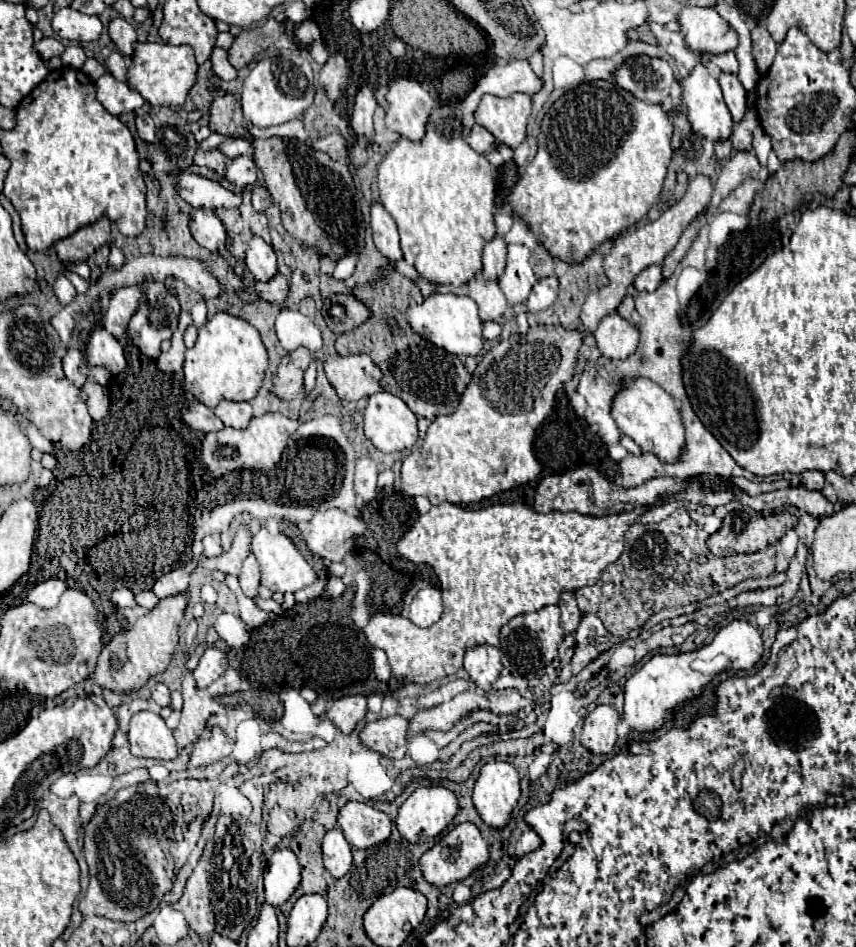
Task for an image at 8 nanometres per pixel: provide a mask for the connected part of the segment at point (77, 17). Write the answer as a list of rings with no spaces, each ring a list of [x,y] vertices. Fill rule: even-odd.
[[[68,6],[54,14],[52,28],[60,38],[74,42],[90,42],[100,38],[102,22],[98,20],[98,16],[88,16]]]

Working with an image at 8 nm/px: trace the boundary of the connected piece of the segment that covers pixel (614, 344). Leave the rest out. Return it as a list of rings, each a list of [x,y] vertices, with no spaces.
[[[614,312],[600,322],[594,338],[602,356],[612,360],[624,360],[638,344],[638,328],[624,320],[618,312]]]

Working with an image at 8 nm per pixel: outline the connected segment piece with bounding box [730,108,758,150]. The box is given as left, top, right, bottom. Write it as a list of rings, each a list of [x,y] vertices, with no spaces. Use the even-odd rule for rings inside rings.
[[[750,108],[746,112],[746,118],[738,124],[734,124],[734,134],[732,134],[732,146],[734,150],[752,150],[752,132],[758,126],[758,116]]]

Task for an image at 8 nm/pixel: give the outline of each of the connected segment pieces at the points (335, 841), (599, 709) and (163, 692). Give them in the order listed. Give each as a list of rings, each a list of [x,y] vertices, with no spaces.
[[[334,828],[326,832],[322,840],[322,850],[324,850],[324,866],[334,878],[342,878],[350,866],[352,866],[352,850],[344,838],[344,834]]]
[[[596,706],[582,726],[582,746],[592,754],[610,754],[616,744],[618,712],[612,706]]]
[[[156,684],[152,686],[152,700],[158,704],[158,706],[170,706],[170,690],[164,686],[164,684]]]

